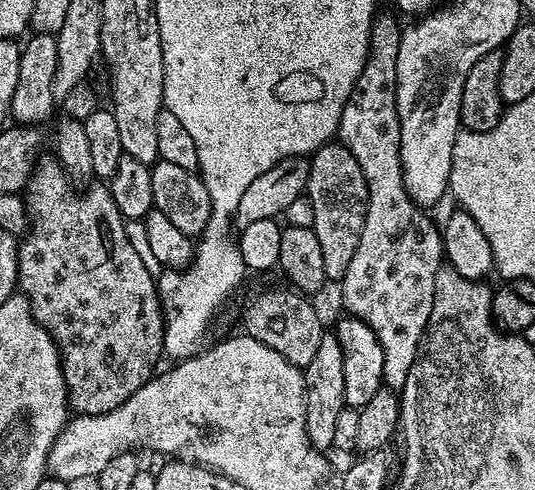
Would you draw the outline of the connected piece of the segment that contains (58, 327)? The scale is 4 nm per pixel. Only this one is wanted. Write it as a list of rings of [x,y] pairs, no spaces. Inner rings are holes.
[[[51,160],[42,163],[40,161],[35,166],[26,186],[26,208],[30,218],[30,228],[27,230],[23,240],[19,242],[16,255],[18,289],[22,296],[30,303],[30,311],[34,315],[34,319],[38,319],[38,323],[51,335],[58,347],[60,359],[64,363],[64,382],[68,388],[69,406],[77,414],[86,417],[97,417],[103,413],[114,411],[122,403],[126,403],[130,399],[130,395],[134,395],[134,391],[138,391],[146,382],[152,380],[158,369],[156,364],[162,361],[162,354],[164,352],[164,310],[160,307],[157,278],[154,276],[154,273],[152,277],[151,271],[148,270],[149,262],[147,260],[144,262],[136,254],[136,249],[132,246],[132,241],[128,238],[127,231],[124,230],[126,221],[125,218],[120,216],[118,207],[114,203],[111,188],[104,183],[96,183],[100,185],[89,184],[87,186],[89,189],[81,197],[76,197],[75,191],[71,189],[73,186],[70,184],[70,178],[64,172],[64,168],[60,165],[59,160]]]

